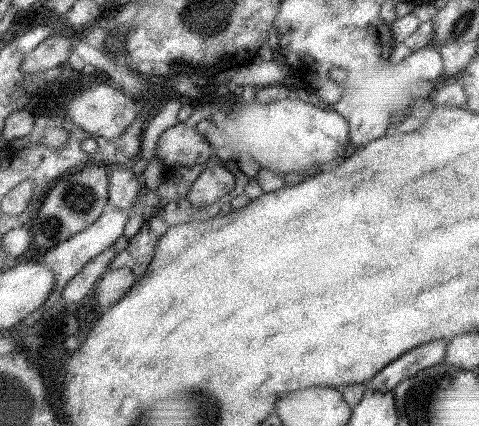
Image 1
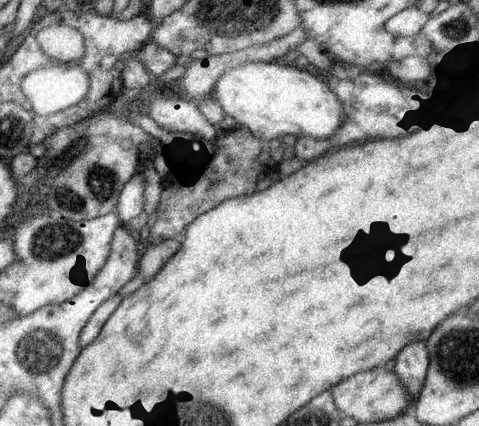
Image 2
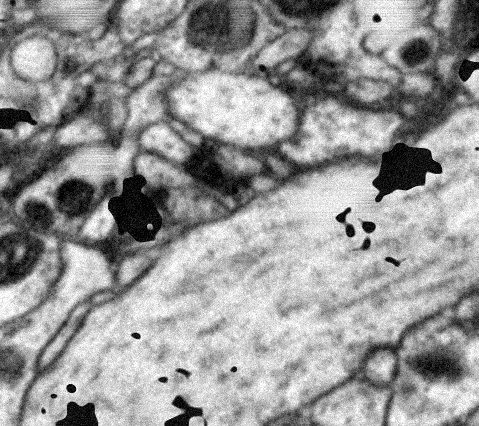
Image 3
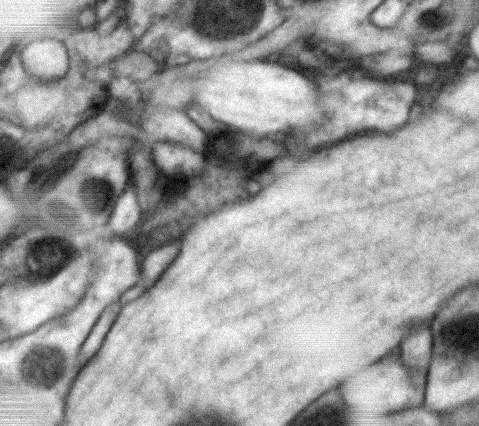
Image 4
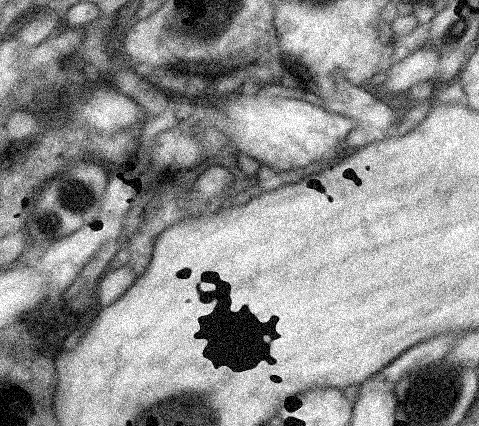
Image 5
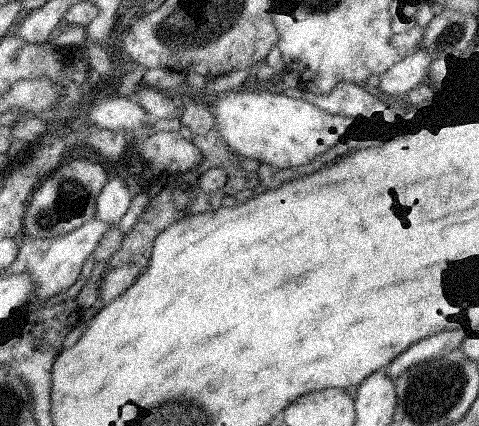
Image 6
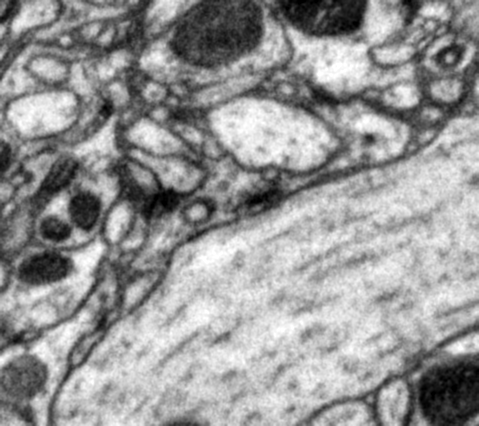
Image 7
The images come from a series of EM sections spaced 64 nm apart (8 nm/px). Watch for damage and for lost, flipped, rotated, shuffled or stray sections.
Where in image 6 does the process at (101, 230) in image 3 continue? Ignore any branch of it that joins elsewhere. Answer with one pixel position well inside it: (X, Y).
(112, 203)

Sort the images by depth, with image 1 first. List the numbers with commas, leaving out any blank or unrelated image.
1, 5, 6, 7, 2, 4, 3

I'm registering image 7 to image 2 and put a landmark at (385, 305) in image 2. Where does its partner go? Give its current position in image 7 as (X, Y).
(369, 336)

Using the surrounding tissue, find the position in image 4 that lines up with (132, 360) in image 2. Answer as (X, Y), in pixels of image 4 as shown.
(138, 369)

